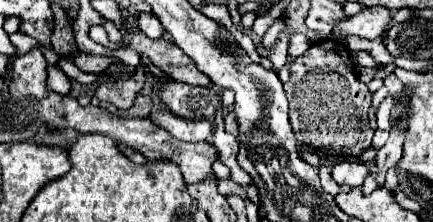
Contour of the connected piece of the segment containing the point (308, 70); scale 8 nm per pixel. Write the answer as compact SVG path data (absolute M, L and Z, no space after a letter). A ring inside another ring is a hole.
M325 40L313 44L303 56L295 58L285 92L289 100L289 122L301 146L345 158L357 158L363 150L371 148L373 128L369 126L369 108L373 94L357 80L343 44Z

